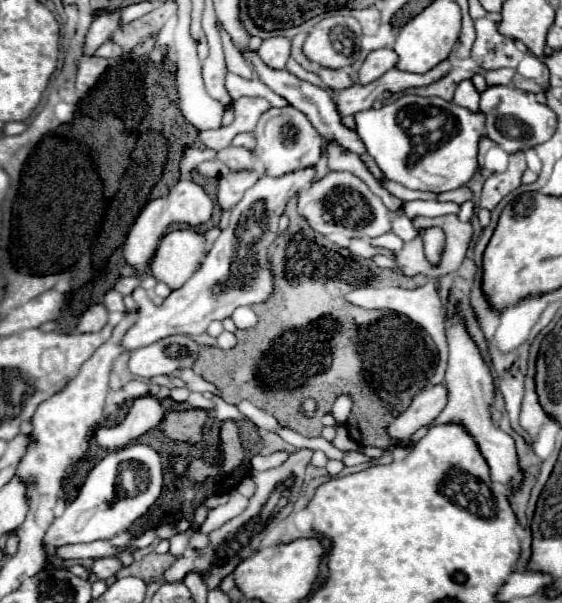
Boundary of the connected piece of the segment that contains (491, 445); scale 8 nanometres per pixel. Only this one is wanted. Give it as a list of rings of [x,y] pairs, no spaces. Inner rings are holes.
[[[449,306],[447,316],[451,316],[451,320],[449,320],[451,326],[447,328],[449,366],[447,366],[447,378],[445,378],[449,400],[447,400],[447,406],[443,408],[443,412],[429,426],[439,426],[439,424],[459,424],[459,426],[463,426],[463,430],[475,440],[481,456],[485,458],[485,462],[489,466],[489,472],[491,472],[491,480],[499,480],[505,486],[519,488],[519,484],[523,480],[523,474],[519,472],[515,442],[509,434],[505,434],[503,430],[499,430],[491,422],[491,414],[489,414],[489,406],[493,402],[491,372],[487,368],[487,364],[483,362],[475,342],[471,340],[471,336],[463,328],[463,324],[459,324],[453,306]]]

